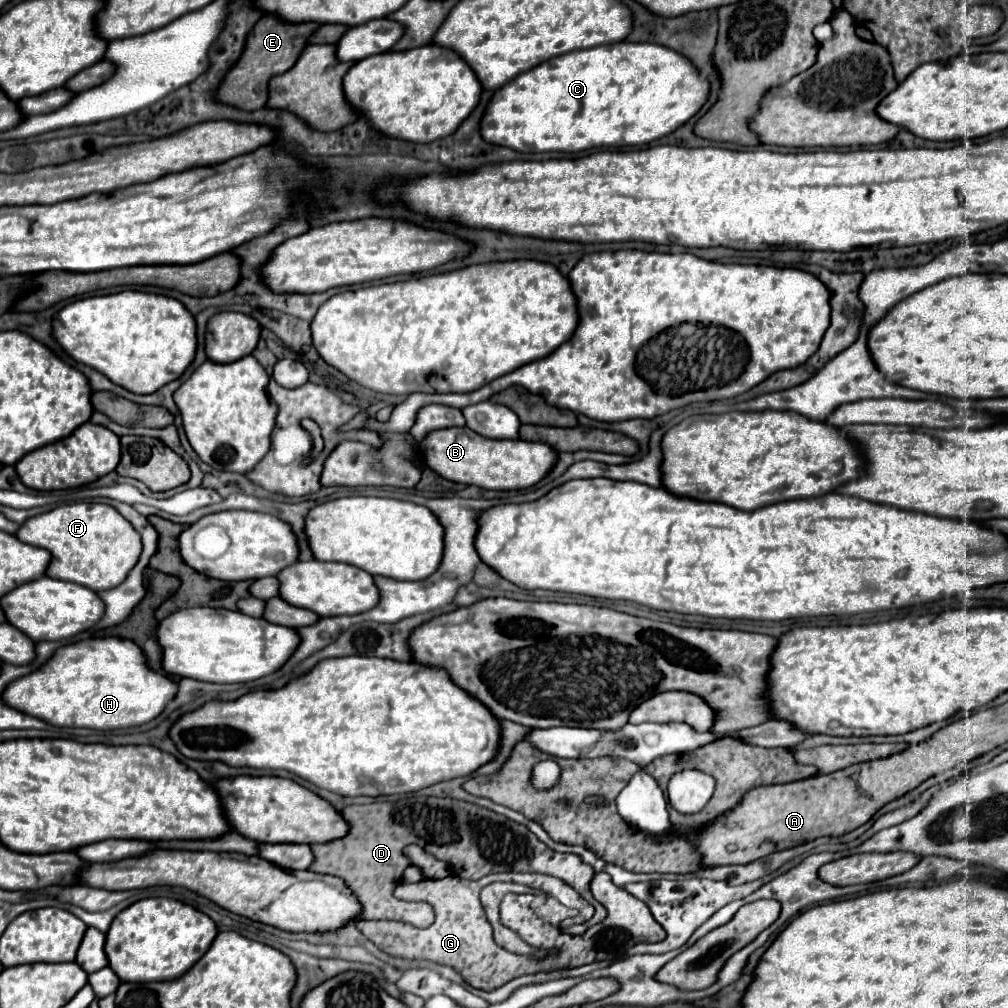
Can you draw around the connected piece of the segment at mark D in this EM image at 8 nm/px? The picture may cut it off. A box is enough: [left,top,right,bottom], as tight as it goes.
[309,796,607,935]

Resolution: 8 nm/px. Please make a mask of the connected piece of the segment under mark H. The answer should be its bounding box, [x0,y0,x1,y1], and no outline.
[3,636,177,730]

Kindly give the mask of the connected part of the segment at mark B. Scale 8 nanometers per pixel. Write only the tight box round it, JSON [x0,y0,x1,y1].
[421,426,557,490]

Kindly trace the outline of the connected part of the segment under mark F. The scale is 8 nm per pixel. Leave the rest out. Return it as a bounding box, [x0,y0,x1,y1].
[17,504,141,592]

